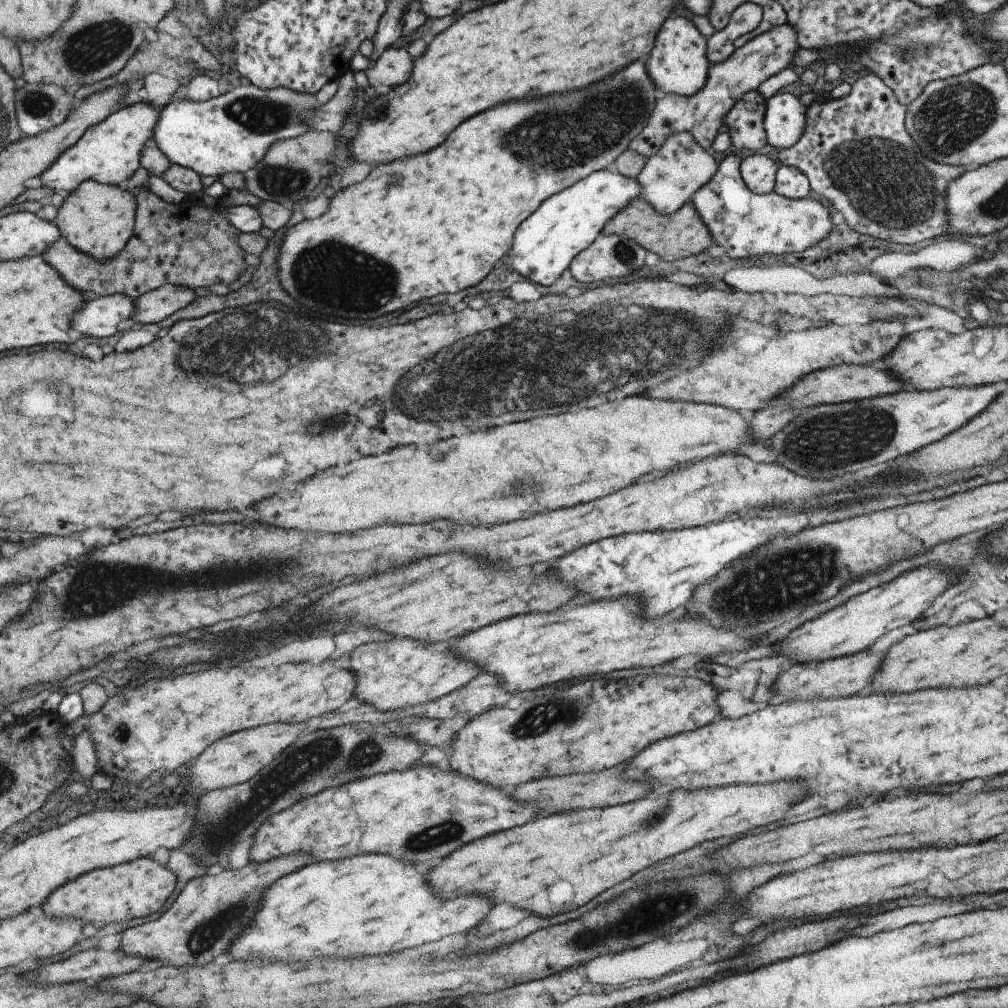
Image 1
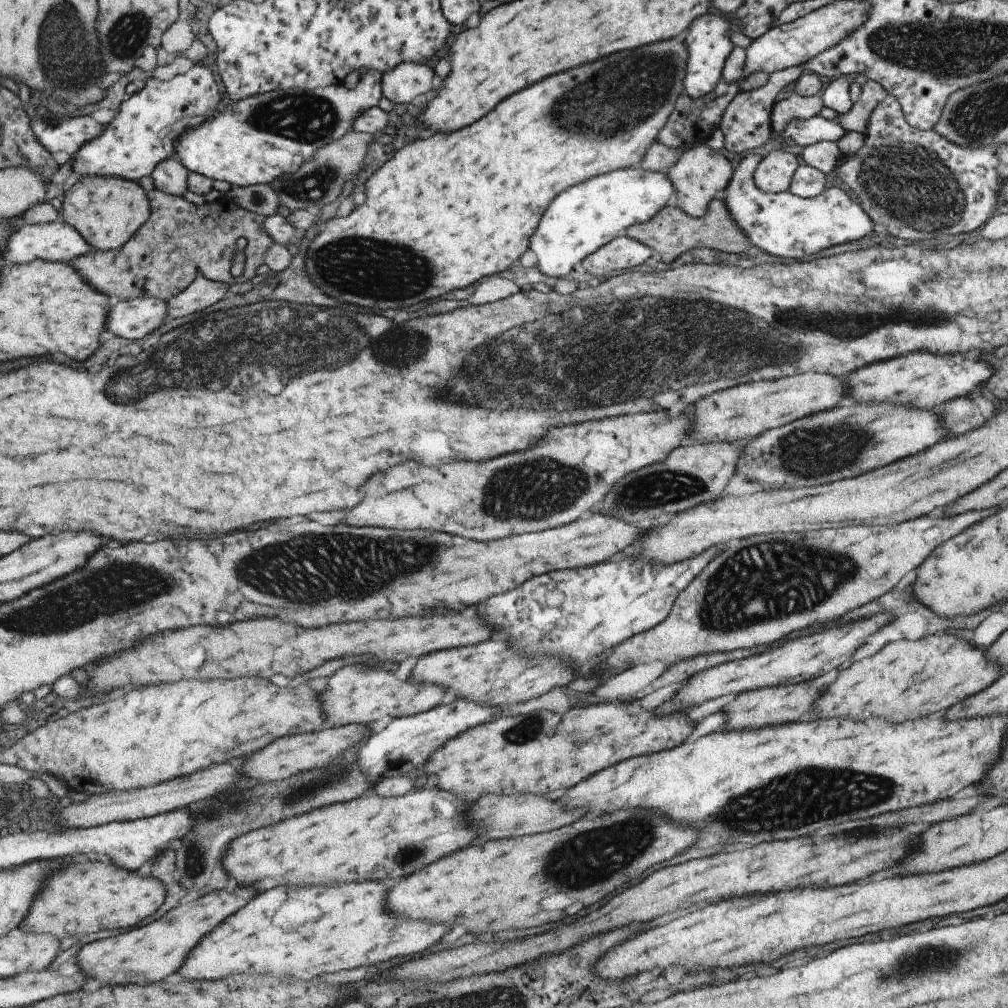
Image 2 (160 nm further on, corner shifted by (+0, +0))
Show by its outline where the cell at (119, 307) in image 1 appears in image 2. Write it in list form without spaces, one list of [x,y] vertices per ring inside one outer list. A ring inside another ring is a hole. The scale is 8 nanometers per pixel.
[[[137,296],[126,301],[113,301],[108,331],[120,336],[141,341],[147,334],[154,335],[155,330],[168,319],[166,299]]]

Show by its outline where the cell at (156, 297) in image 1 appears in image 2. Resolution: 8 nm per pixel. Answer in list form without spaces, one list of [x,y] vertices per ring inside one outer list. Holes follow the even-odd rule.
[[[203,277],[195,280],[178,295],[166,300],[168,302],[168,320],[179,316],[187,316],[206,309],[229,296],[229,285],[219,281],[209,281]]]

